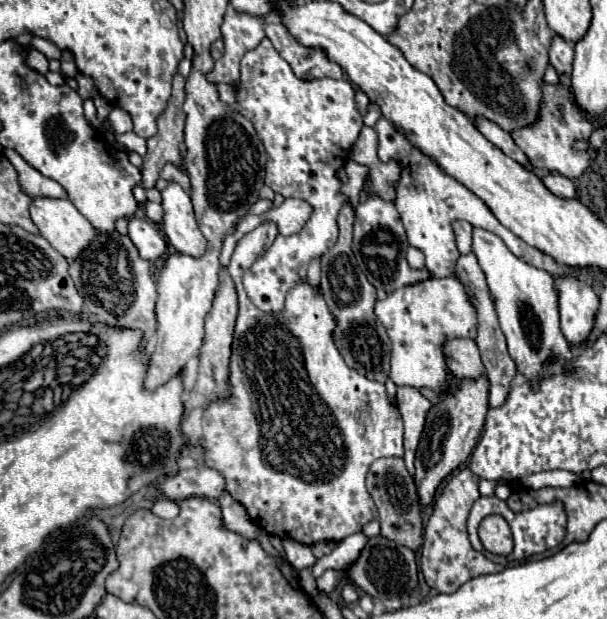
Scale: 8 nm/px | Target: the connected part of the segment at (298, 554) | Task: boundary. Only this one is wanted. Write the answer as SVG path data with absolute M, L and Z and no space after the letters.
M281 540L283 550L285 550L285 558L287 562L295 568L295 570L303 570L303 568L311 568L315 562L315 556L311 552L309 546L299 544L295 540Z

